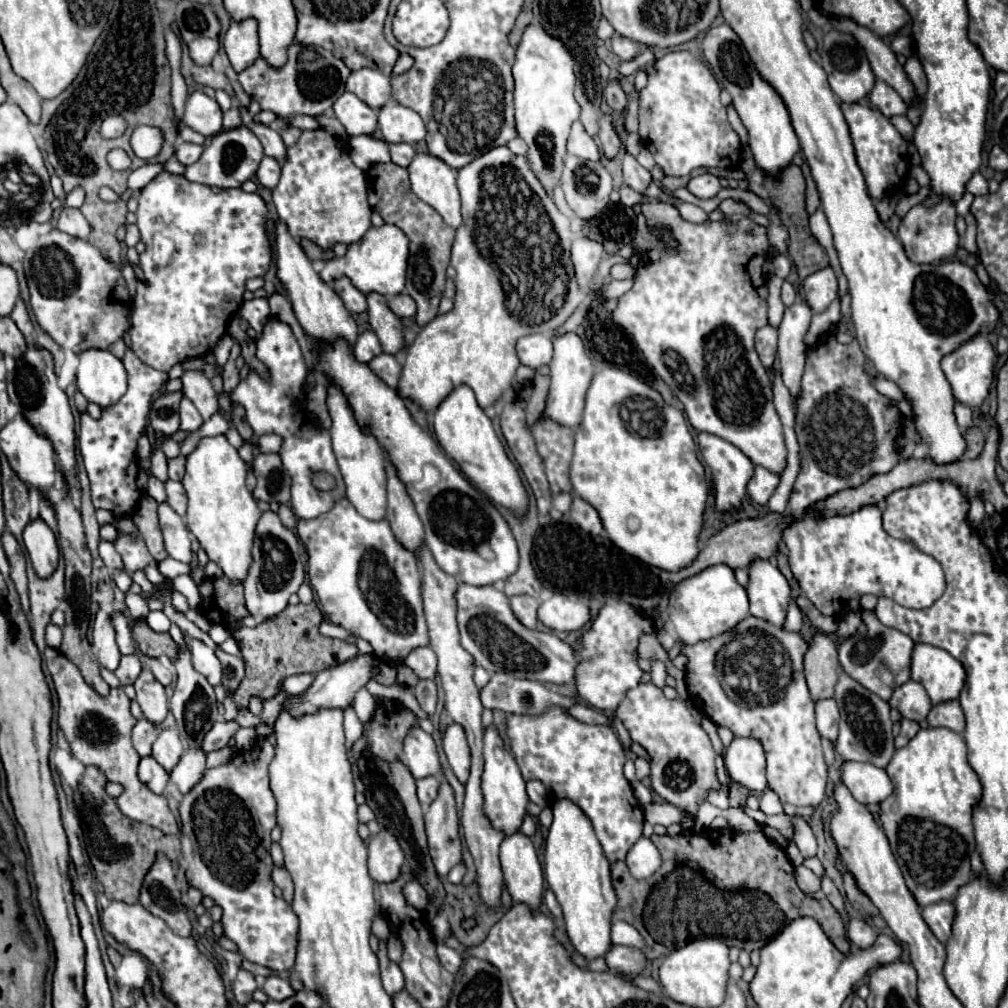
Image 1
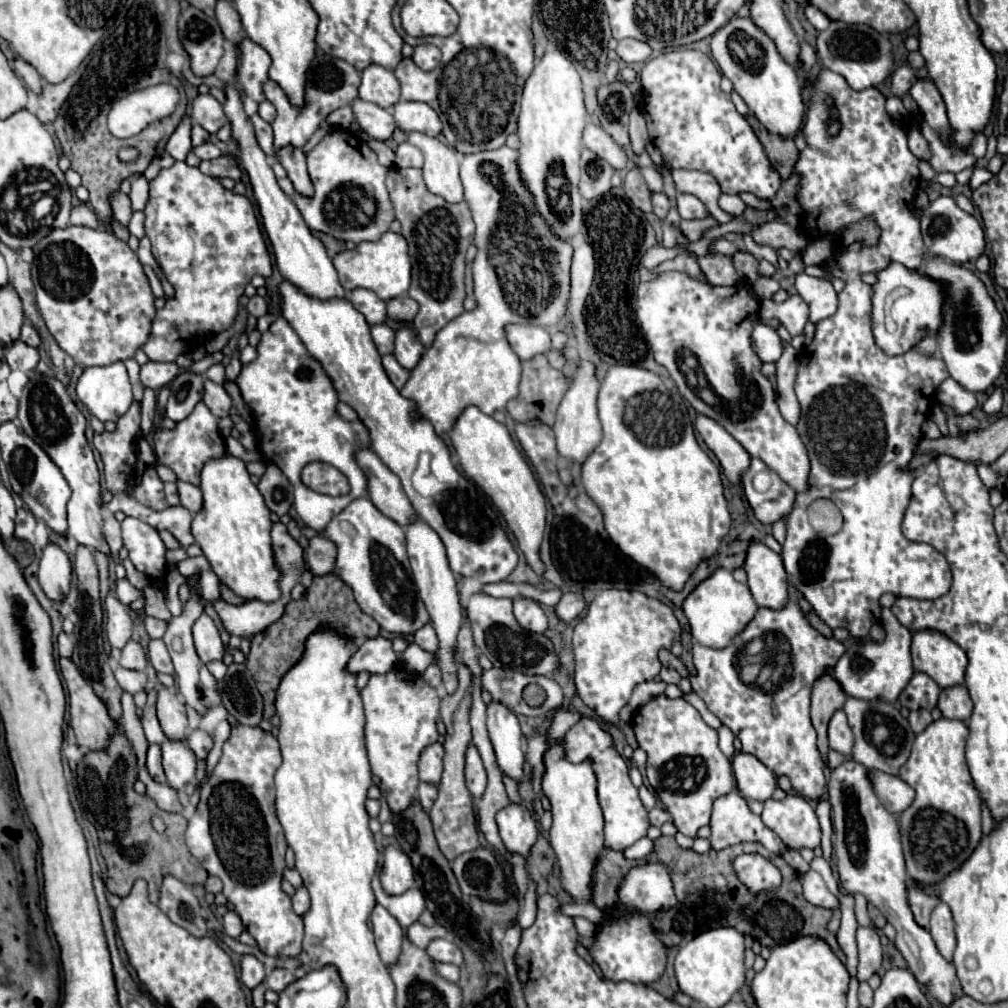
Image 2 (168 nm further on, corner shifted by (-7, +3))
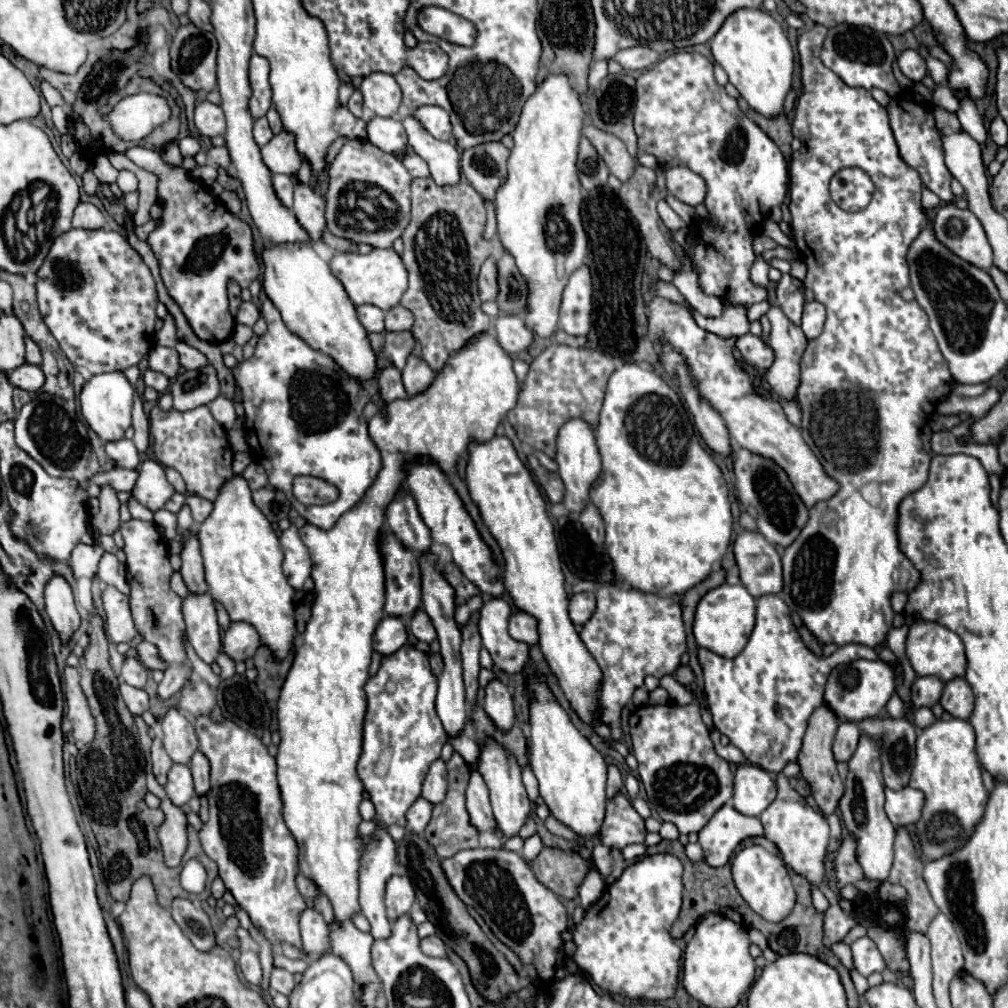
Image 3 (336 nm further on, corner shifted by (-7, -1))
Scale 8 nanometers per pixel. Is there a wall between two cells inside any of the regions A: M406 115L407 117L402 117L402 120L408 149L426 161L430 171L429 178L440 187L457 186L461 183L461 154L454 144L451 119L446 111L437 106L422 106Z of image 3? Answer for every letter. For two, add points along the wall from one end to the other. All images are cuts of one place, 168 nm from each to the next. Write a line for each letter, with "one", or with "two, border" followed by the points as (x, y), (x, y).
A: two, border (409, 113), (436, 138), (453, 141)

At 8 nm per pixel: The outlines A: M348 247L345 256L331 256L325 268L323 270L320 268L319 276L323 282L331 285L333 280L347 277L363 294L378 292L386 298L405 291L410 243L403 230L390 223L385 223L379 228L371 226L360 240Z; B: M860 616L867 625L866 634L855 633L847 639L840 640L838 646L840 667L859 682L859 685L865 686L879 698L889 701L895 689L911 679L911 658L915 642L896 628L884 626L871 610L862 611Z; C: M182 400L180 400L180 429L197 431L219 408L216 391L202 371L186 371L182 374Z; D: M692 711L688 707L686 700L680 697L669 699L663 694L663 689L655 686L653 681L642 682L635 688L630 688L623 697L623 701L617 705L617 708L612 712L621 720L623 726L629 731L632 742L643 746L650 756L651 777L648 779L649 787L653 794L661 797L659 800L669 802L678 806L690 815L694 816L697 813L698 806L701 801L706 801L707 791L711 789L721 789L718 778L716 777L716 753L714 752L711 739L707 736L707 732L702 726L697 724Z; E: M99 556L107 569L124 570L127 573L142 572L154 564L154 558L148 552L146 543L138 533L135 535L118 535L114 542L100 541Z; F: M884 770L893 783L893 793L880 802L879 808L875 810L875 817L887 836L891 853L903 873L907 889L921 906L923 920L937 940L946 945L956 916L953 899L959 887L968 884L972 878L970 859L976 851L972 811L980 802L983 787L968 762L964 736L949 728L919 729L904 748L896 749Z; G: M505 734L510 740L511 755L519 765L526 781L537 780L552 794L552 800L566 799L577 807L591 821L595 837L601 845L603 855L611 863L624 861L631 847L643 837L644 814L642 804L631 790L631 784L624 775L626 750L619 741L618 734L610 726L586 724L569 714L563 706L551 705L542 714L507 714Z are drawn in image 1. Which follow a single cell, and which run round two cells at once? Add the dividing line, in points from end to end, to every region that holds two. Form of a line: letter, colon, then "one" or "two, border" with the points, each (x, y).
A: one
B: one
C: two, border (184, 394), (195, 407), (204, 420)
D: one
E: two, border (114, 542), (114, 547), (122, 560), (124, 569)
F: two, border (952, 901), (936, 901), (925, 905), (921, 909)
G: one

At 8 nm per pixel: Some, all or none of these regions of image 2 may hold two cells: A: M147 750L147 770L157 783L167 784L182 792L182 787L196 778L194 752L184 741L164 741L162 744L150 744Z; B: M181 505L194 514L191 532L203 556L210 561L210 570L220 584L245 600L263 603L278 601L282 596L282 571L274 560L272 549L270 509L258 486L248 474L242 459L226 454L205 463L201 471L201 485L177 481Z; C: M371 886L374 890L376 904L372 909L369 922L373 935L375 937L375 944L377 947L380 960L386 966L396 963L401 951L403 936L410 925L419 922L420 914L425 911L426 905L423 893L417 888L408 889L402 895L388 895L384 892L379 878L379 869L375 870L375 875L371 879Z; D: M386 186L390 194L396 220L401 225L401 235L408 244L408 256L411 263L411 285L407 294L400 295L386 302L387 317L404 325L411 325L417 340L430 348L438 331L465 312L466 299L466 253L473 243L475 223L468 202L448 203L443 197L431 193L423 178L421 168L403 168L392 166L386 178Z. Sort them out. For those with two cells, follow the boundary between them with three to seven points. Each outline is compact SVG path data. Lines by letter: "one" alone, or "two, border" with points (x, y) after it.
A: two, border (161, 744), (162, 768), (167, 783)
B: two, border (199, 486), (202, 494), (202, 505), (201, 509), (194, 514)
C: two, border (377, 902), (396, 919), (404, 932)
D: two, border (407, 293), (418, 305), (417, 313), (411, 320), (411, 324)

